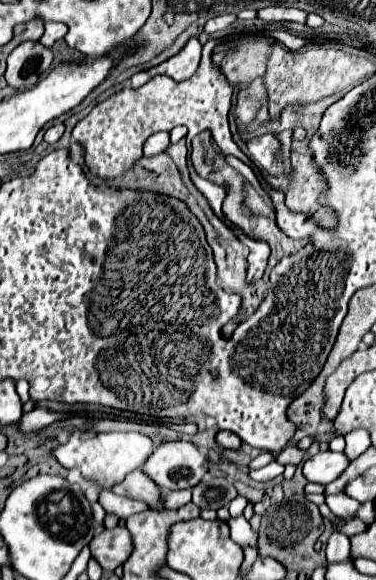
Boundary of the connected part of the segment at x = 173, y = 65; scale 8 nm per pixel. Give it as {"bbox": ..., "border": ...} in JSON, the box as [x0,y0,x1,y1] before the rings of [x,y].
{"bbox":[131,37,201,87],"border":[[[191,37],[177,55],[169,57],[167,61],[151,67],[147,71],[139,71],[137,75],[133,75],[131,87],[141,87],[155,75],[169,75],[175,81],[185,81],[197,71],[199,61],[201,61],[201,43],[197,37]]]}

